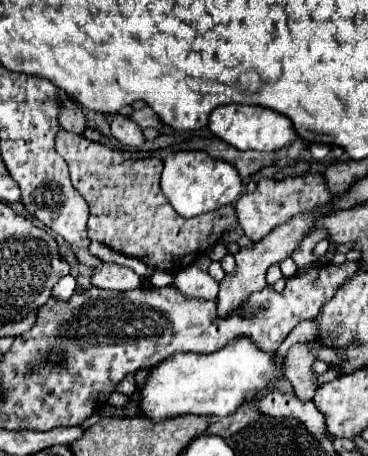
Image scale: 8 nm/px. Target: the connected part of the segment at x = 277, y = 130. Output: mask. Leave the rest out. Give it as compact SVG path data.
M220 105L210 113L208 127L216 137L226 141L228 145L234 145L240 151L254 149L272 153L284 149L286 145L298 139L296 131L292 129L292 121L288 121L288 117L260 105Z

